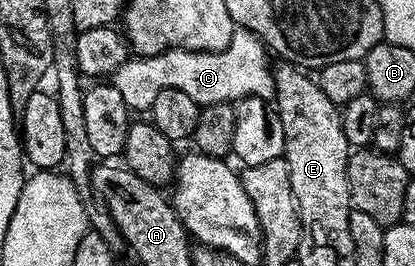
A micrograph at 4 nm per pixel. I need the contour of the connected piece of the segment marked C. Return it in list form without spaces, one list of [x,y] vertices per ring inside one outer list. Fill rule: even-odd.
[[[233,30],[230,45],[221,51],[185,51],[173,47],[160,55],[129,57],[110,76],[112,86],[122,93],[122,101],[133,112],[151,112],[154,97],[162,89],[182,89],[196,103],[232,103],[250,97],[271,100],[276,94],[276,77],[273,64],[268,64],[270,52],[253,31]]]

